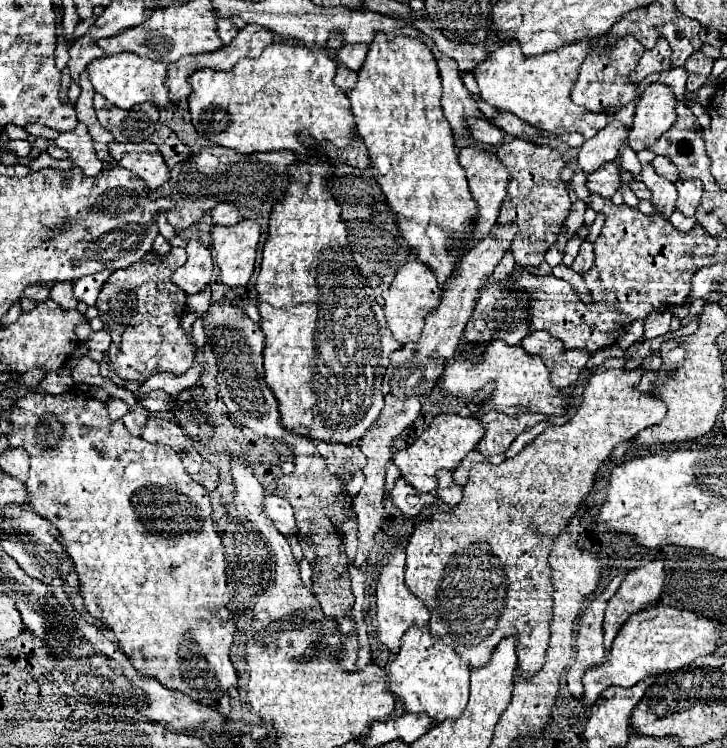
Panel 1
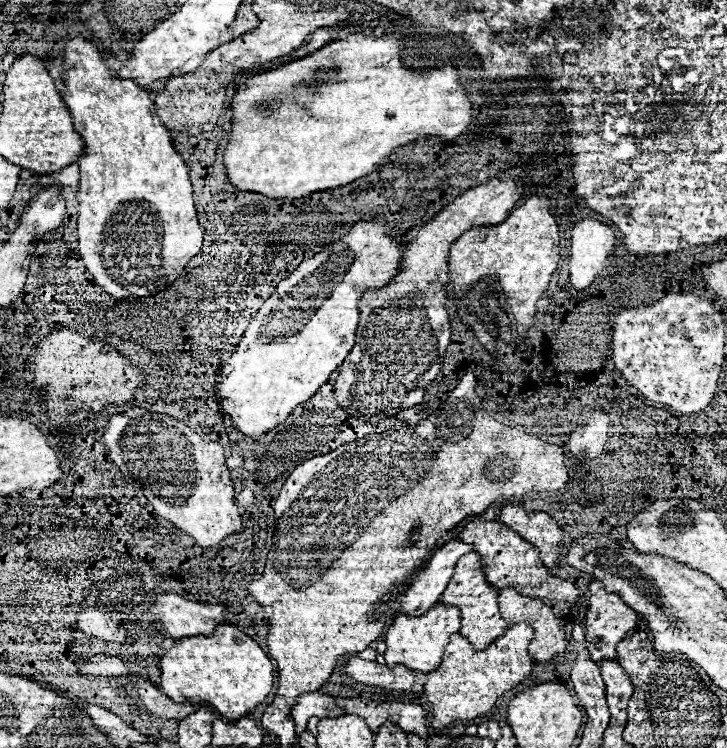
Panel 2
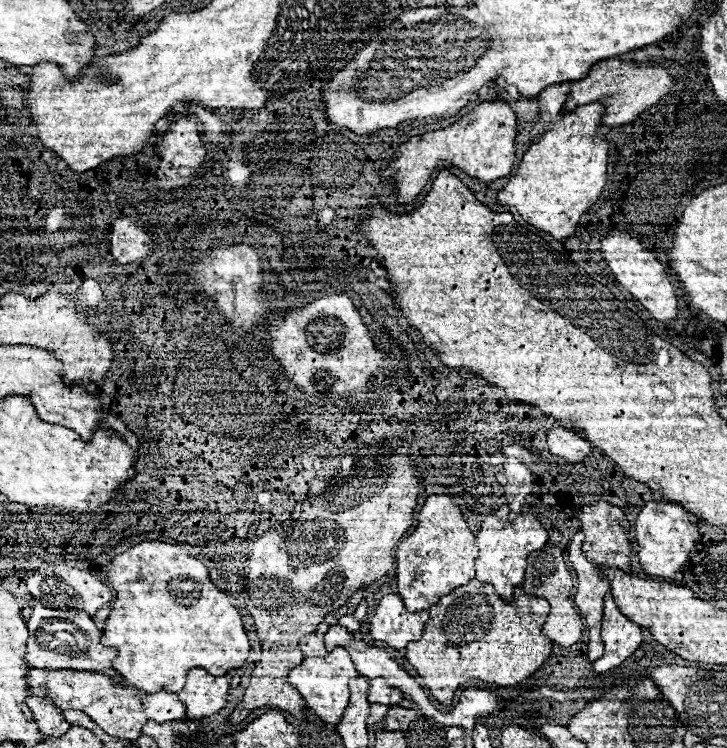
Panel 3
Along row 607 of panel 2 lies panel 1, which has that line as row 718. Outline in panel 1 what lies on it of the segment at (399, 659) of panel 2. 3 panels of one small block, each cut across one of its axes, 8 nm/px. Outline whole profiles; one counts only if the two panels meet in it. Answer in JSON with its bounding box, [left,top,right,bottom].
[388,624,470,722]

